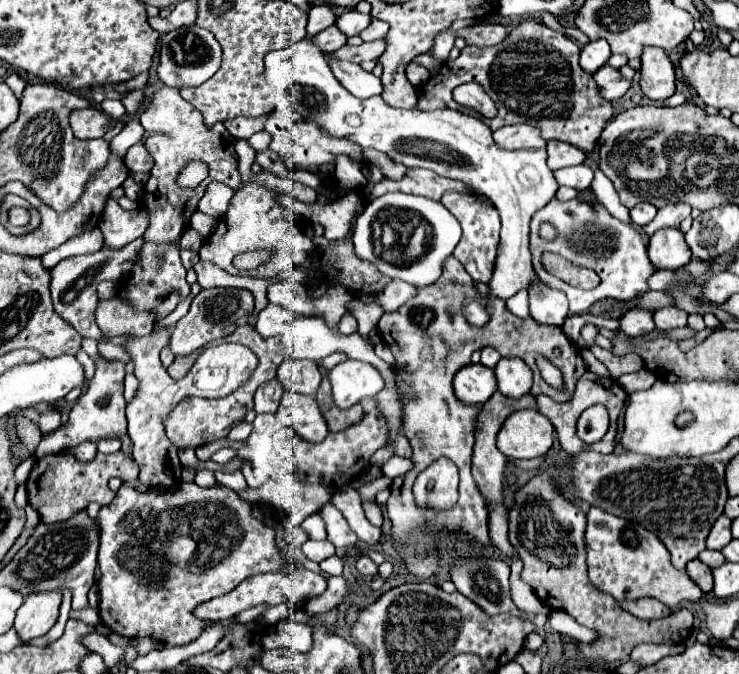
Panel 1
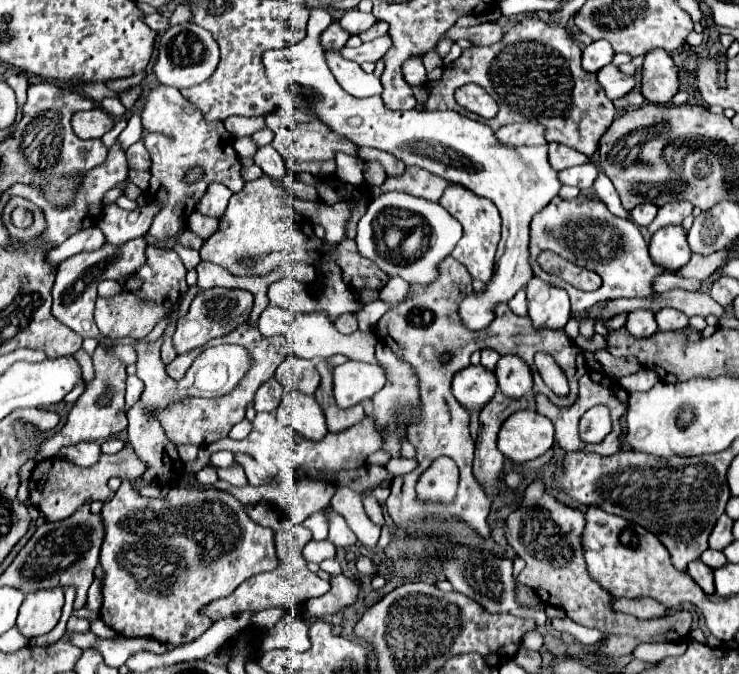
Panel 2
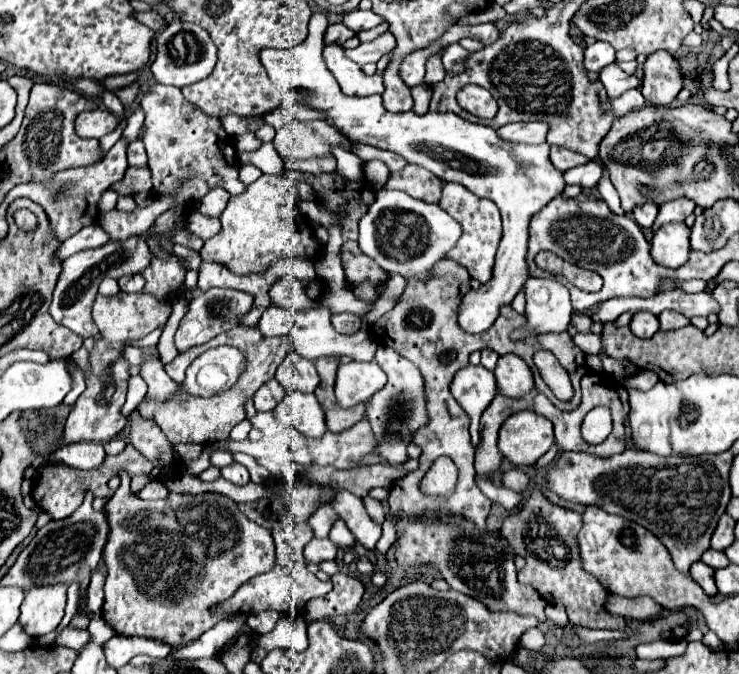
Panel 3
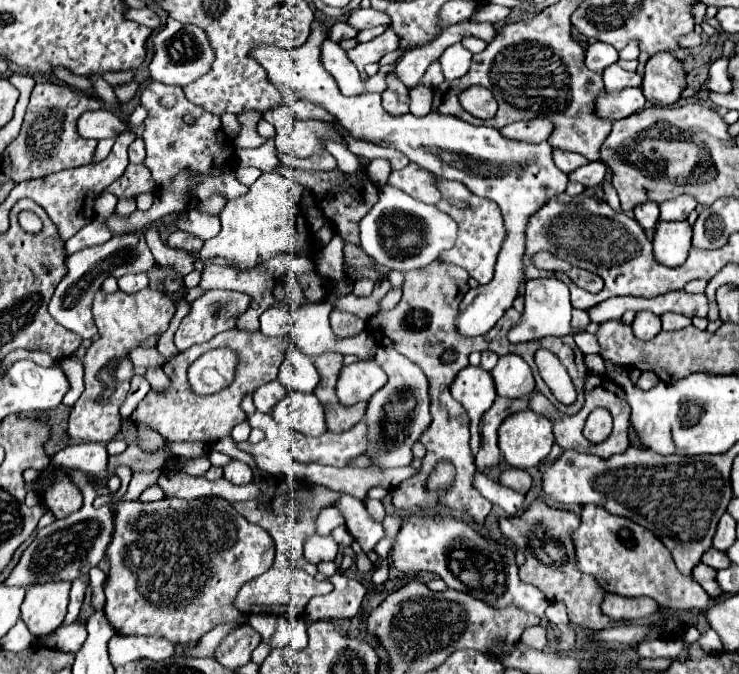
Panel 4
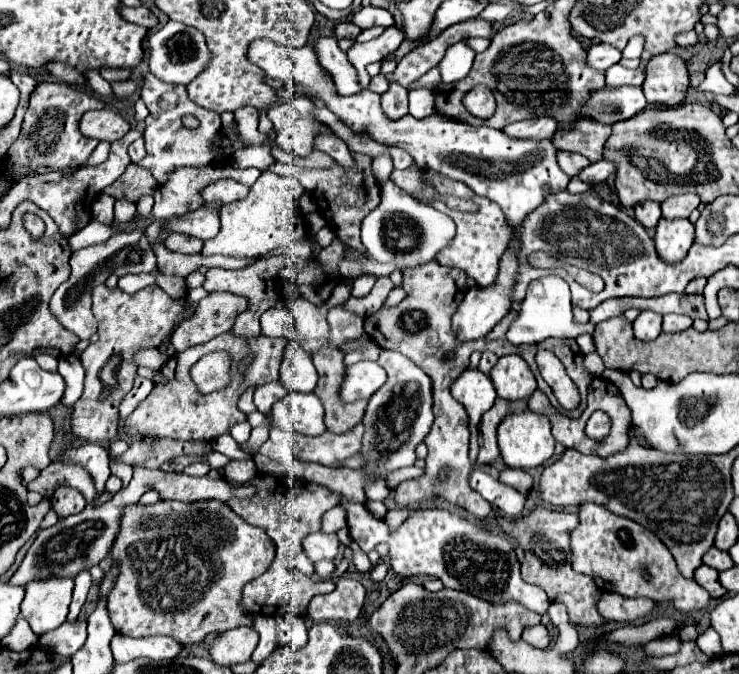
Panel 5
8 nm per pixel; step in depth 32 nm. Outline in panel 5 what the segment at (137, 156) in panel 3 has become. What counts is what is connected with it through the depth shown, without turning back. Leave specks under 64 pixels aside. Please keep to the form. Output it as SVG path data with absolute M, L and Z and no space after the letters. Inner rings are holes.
M140 138L140 140L136 140L136 142L132 142L130 146L128 146L128 154L130 154L130 158L132 158L132 162L136 164L136 162L140 162L144 156L146 156L146 148L144 148L144 140Z

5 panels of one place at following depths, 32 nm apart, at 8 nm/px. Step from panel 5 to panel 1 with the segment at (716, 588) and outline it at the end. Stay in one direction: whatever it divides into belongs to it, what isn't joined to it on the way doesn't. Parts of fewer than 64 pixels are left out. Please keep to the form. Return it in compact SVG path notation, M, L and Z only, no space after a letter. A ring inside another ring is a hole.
M696 558L696 560L688 562L686 572L688 572L688 576L702 588L704 594L712 592L712 586L714 586L714 582L712 582L712 570L710 570L706 564L700 564L700 560Z

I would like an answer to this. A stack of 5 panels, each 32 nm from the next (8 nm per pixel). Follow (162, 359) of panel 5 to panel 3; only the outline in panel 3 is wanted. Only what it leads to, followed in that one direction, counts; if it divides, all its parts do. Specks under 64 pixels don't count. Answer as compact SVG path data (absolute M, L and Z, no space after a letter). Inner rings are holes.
M132 342L123 349L122 354L124 354L124 359L130 363L130 365L139 366L143 362L141 347L134 346L131 343Z

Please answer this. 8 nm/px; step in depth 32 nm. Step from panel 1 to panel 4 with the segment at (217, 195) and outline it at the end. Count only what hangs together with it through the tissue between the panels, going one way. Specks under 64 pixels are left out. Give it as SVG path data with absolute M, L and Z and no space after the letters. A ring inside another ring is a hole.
M212 196L212 198L200 202L200 210L212 212L212 214L220 214L220 210L224 208L224 204L226 204L226 200L220 200L220 196Z

